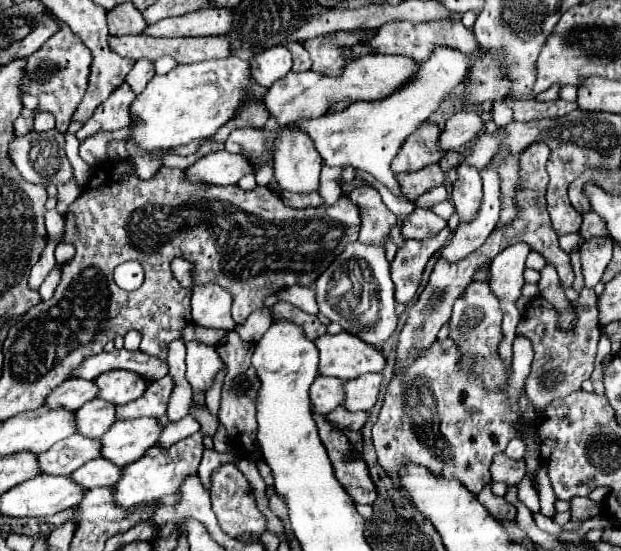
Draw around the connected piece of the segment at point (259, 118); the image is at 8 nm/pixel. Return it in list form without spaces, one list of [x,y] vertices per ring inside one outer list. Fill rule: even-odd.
[[[252,103],[238,113],[238,119],[232,119],[230,123],[226,123],[226,127],[222,127],[222,131],[218,131],[218,135],[214,135],[214,139],[216,141],[226,141],[226,135],[234,129],[262,129],[268,115],[270,113],[266,113],[266,107],[260,107],[258,103]]]

